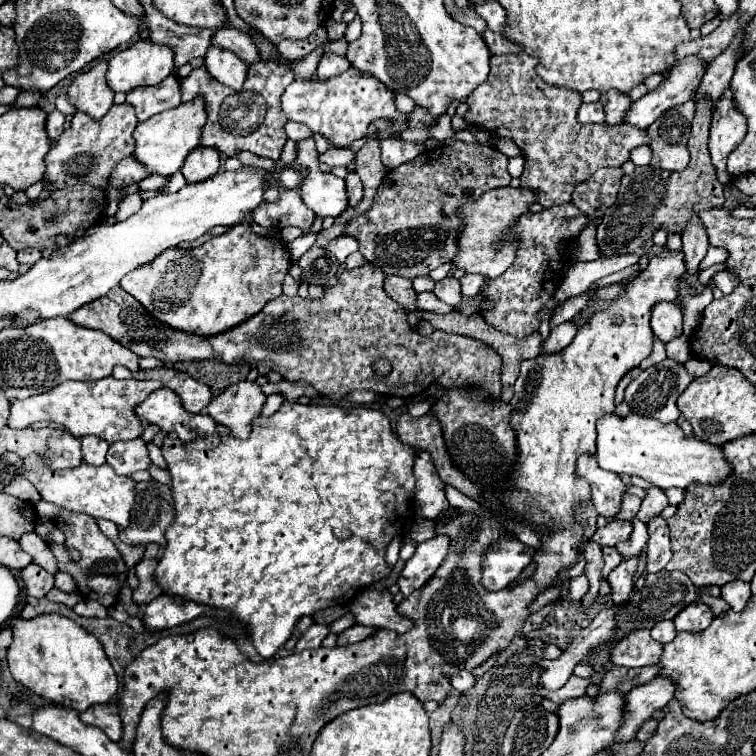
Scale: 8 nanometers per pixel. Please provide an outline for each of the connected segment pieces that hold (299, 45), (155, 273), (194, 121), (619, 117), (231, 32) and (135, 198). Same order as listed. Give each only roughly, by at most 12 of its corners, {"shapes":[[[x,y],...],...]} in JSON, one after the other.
{"shapes":[[[319,28],[305,40],[283,40],[279,48],[287,60],[307,56],[327,40]],[[241,222],[121,288],[213,336],[283,294],[287,244]],[[195,96],[137,124],[133,154],[175,174],[199,146],[207,110]],[[605,92],[605,122],[619,124],[631,106],[629,94]],[[219,28],[211,44],[235,52],[247,64],[259,62],[255,44],[237,28]],[[129,194],[115,212],[115,220],[127,220],[141,208],[139,194]]]}

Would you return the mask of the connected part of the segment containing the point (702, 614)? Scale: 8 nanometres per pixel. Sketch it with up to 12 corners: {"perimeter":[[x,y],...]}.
{"perimeter":[[701,602],[689,604],[675,618],[677,632],[705,630],[713,612]]}

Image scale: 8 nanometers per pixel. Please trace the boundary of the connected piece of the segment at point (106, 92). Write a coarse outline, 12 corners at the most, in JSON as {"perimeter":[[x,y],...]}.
{"perimeter":[[101,60],[75,76],[67,92],[77,110],[95,120],[113,106],[115,92]]}

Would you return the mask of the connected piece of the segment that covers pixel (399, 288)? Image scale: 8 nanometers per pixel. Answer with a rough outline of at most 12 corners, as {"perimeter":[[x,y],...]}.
{"perimeter":[[385,278],[385,292],[405,310],[415,312],[415,290],[409,278]]}

